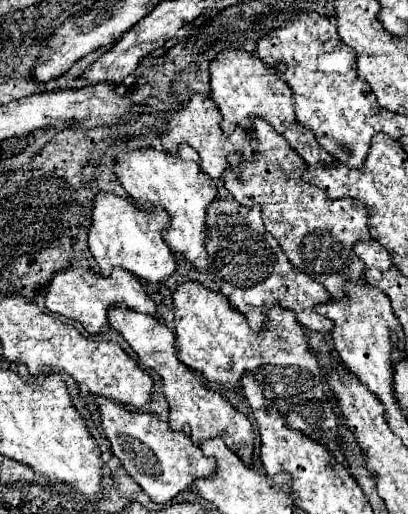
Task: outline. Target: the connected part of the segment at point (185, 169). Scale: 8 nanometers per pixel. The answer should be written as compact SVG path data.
M179 145L175 153L149 149L135 149L129 153L119 153L115 157L113 167L123 189L139 201L143 209L151 209L153 205L163 207L169 213L169 227L165 231L165 241L171 251L185 255L197 269L203 273L209 271L209 257L205 251L207 243L207 205L217 197L215 183L201 171L199 155L189 145Z

